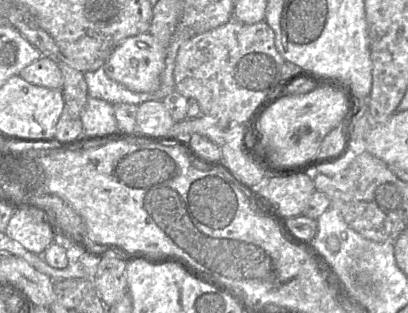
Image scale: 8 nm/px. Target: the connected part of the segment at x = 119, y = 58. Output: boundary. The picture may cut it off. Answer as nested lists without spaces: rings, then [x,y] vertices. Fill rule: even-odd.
[[[148,32],[130,36],[115,47],[104,63],[103,69],[110,79],[131,91],[140,93],[155,91],[165,67],[166,51],[167,47]]]

